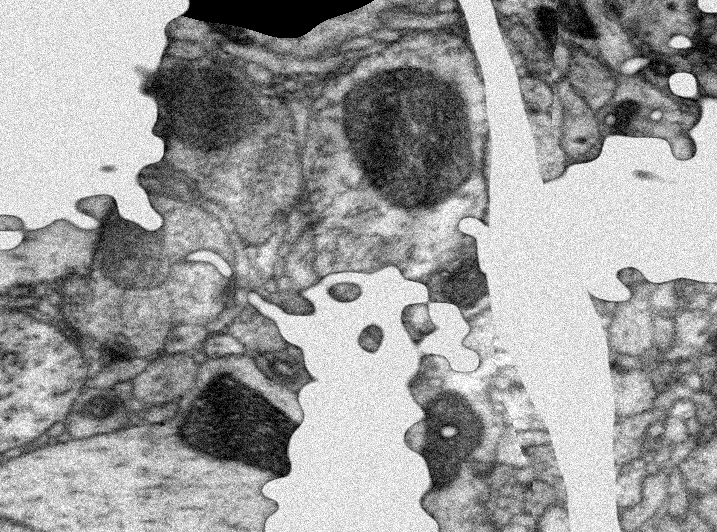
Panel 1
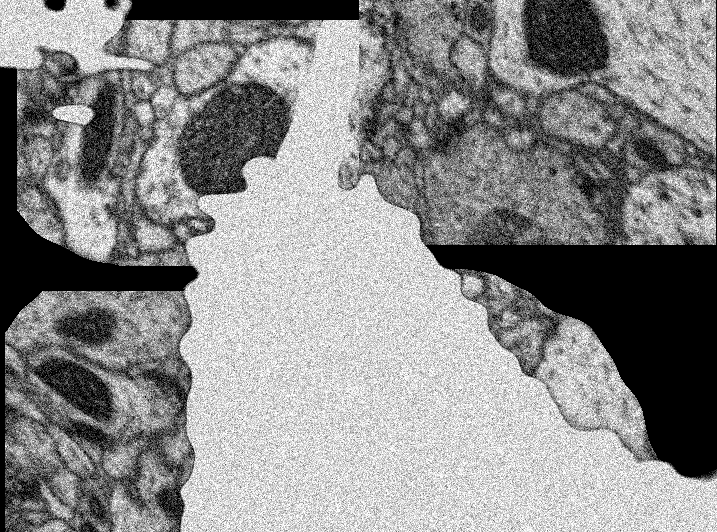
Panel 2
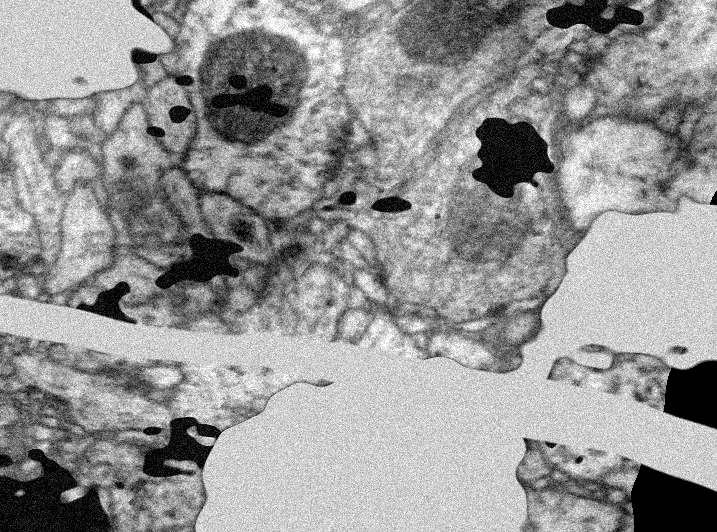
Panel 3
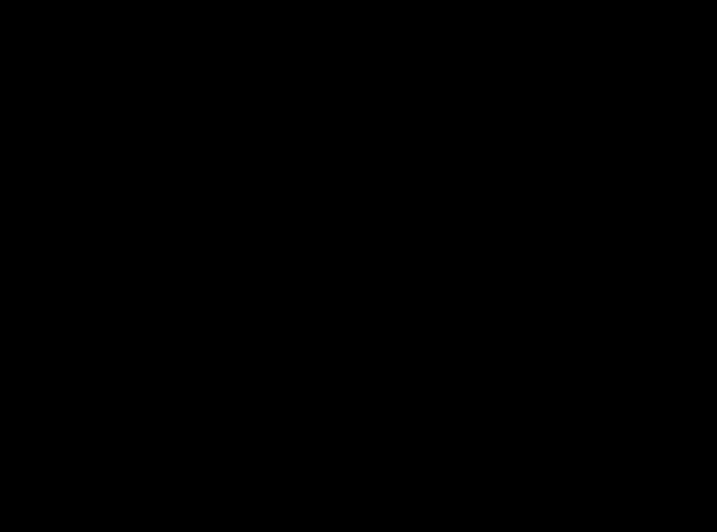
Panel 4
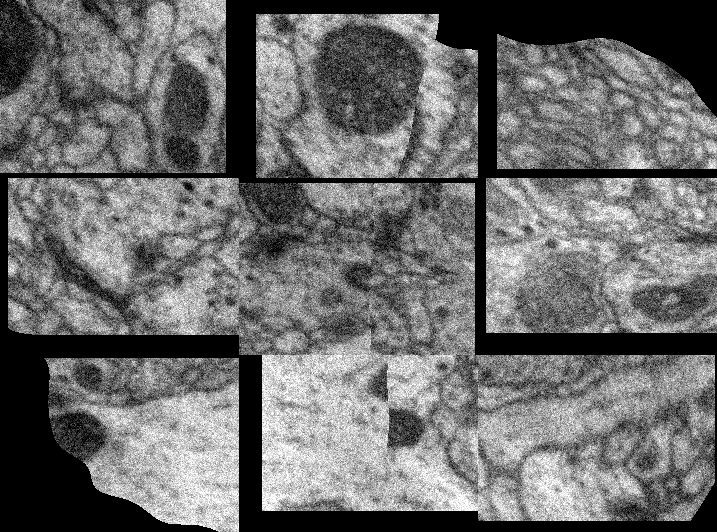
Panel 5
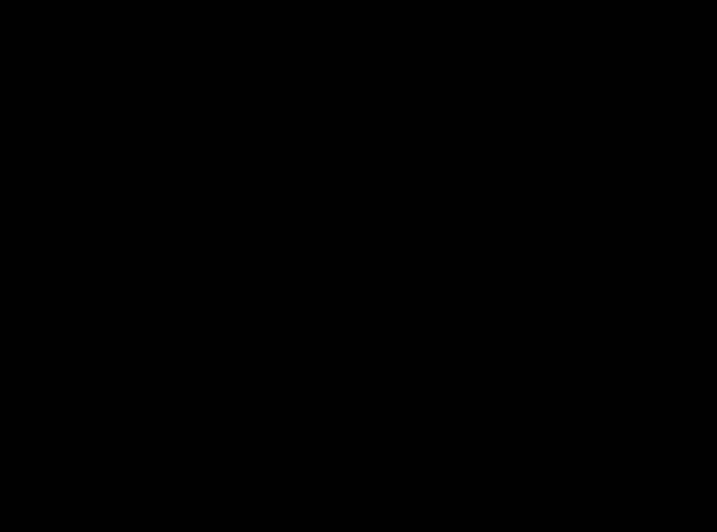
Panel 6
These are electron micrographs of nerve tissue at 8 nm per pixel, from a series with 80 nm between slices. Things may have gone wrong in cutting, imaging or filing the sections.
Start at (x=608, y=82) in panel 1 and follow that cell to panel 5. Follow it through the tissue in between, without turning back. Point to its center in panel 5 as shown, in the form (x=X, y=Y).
(x=201, y=5)

